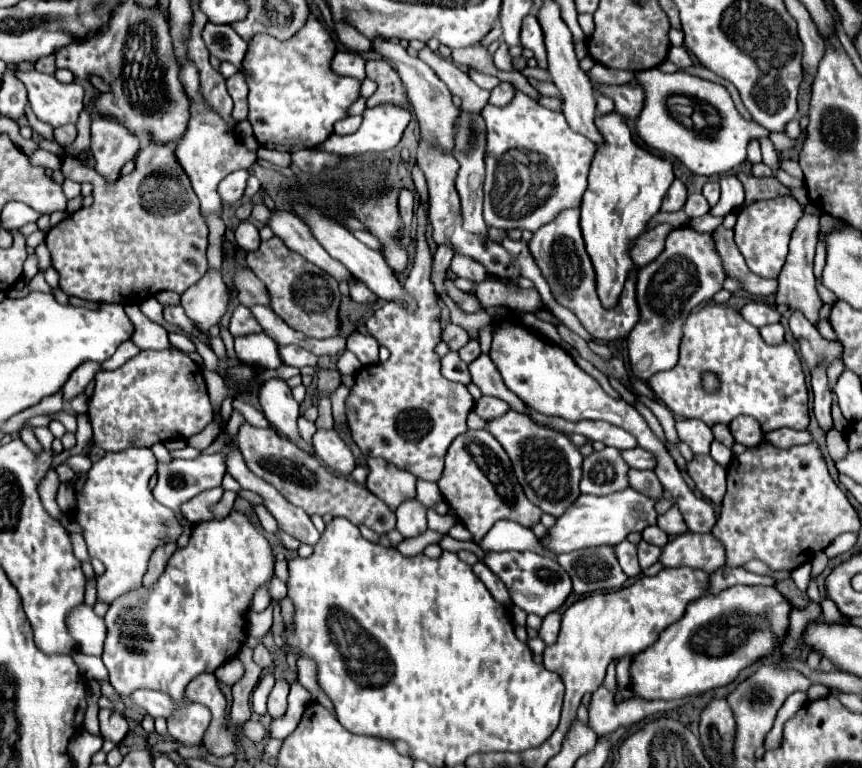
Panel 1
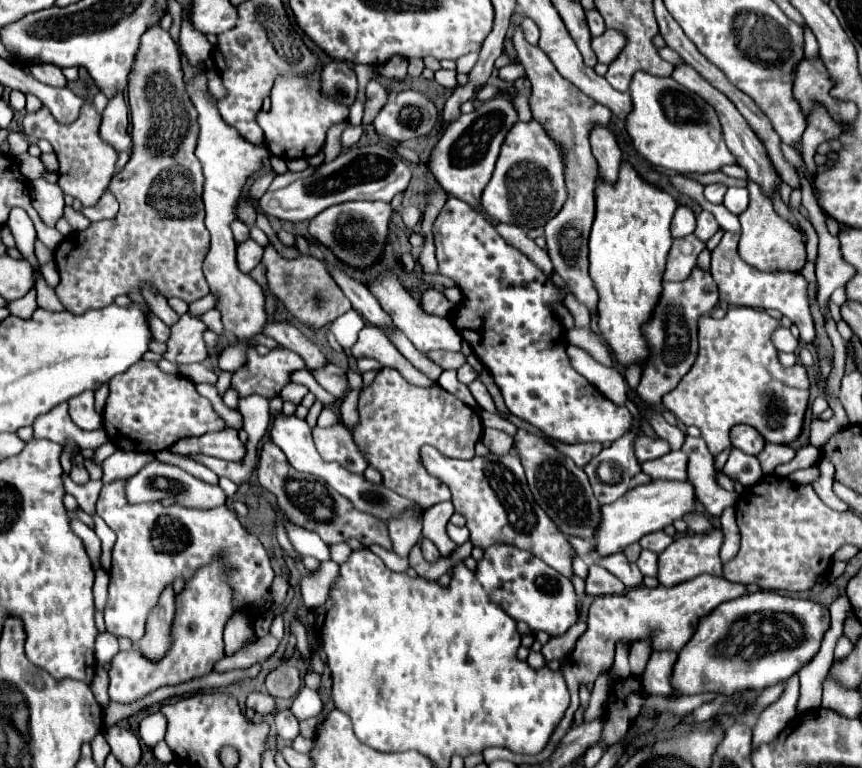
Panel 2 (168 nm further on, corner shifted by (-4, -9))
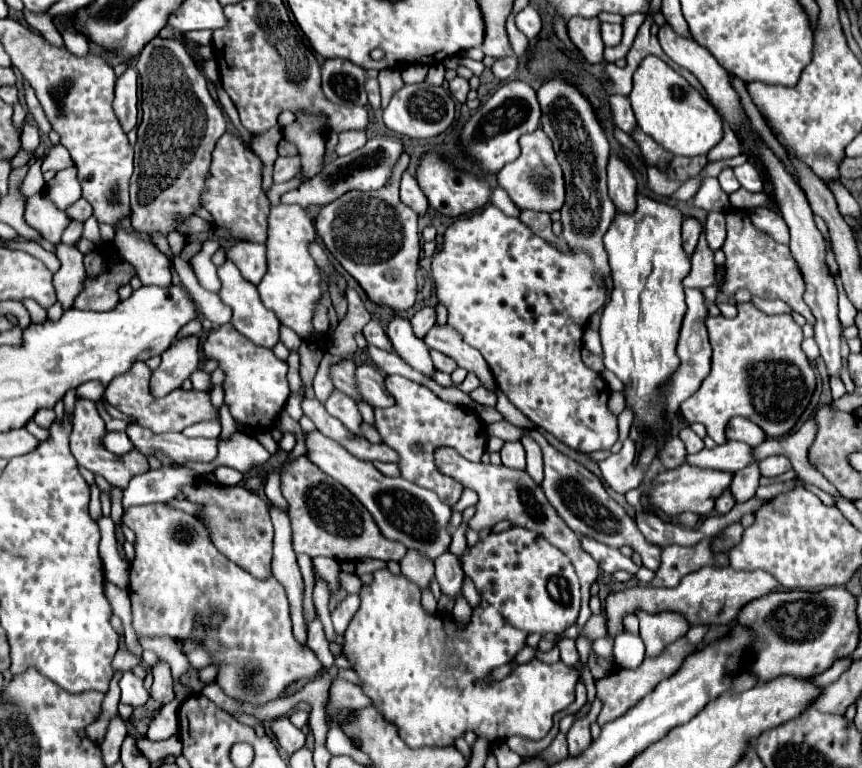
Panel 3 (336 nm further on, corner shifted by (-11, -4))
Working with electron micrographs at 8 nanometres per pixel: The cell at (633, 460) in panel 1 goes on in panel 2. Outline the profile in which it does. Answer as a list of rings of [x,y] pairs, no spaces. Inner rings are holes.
[[[669,451],[667,455],[641,463],[641,471],[651,479],[669,479],[669,481],[687,481],[687,455],[681,451]]]

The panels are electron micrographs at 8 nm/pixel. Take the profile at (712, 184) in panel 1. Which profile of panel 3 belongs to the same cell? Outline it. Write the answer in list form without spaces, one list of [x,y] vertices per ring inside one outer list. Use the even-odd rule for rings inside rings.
[[[730,168],[722,170],[720,176],[718,176],[718,180],[720,180],[720,186],[722,186],[722,190],[726,194],[732,194],[732,192],[736,192],[740,188],[740,182],[736,180],[736,176],[734,176],[734,172]]]

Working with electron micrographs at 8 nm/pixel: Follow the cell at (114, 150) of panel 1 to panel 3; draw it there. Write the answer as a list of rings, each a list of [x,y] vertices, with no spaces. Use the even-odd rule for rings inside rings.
[[[134,64],[126,68],[126,72],[116,80],[116,98],[114,112],[126,132],[136,126],[136,110],[138,110],[138,70]]]

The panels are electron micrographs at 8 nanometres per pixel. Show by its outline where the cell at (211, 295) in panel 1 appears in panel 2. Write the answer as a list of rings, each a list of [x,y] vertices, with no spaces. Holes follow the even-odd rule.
[[[189,313],[181,315],[179,323],[171,327],[171,339],[167,341],[165,359],[173,363],[201,363],[207,359],[207,347],[203,341],[203,333],[207,325],[201,317],[193,317]]]

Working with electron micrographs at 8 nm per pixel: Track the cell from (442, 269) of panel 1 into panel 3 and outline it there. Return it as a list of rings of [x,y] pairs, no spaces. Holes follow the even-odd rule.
[[[424,306],[422,310],[418,310],[414,314],[414,318],[410,320],[412,324],[412,330],[414,330],[414,336],[424,340],[424,336],[430,332],[430,328],[436,324],[436,314],[434,314],[434,308],[430,306]]]

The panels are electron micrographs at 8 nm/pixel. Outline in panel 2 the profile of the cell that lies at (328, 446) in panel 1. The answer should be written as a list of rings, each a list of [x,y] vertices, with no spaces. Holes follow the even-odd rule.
[[[333,425],[327,429],[315,427],[313,439],[315,439],[319,455],[325,461],[335,461],[355,475],[367,469],[367,461],[363,461],[363,455],[359,455],[359,449],[347,427],[343,425]]]

